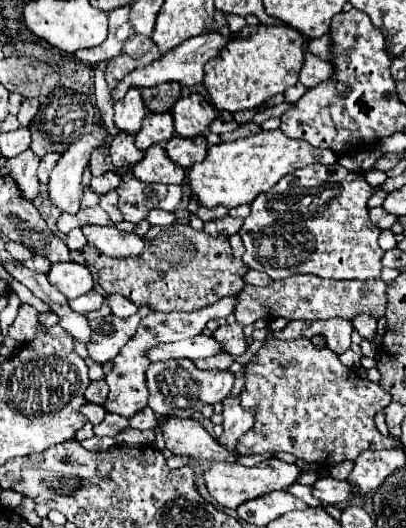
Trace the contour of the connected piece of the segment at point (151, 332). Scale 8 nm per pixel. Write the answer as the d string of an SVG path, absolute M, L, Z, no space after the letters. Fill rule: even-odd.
M226 296L220 299L213 305L208 305L196 313L150 313L148 317L144 317L136 329L136 335L120 349L118 357L114 359L114 369L106 375L106 383L110 387L110 395L104 403L104 407L110 411L110 413L118 413L118 415L124 415L124 417L132 417L136 415L138 411L142 411L148 403L148 387L146 387L146 381L144 381L144 373L148 369L148 365L152 363L148 359L148 351L154 347L154 345L160 345L160 343L170 343L170 341L176 341L176 339L190 339L198 333L204 331L204 325L210 320L226 318L234 313L238 300L235 296Z

